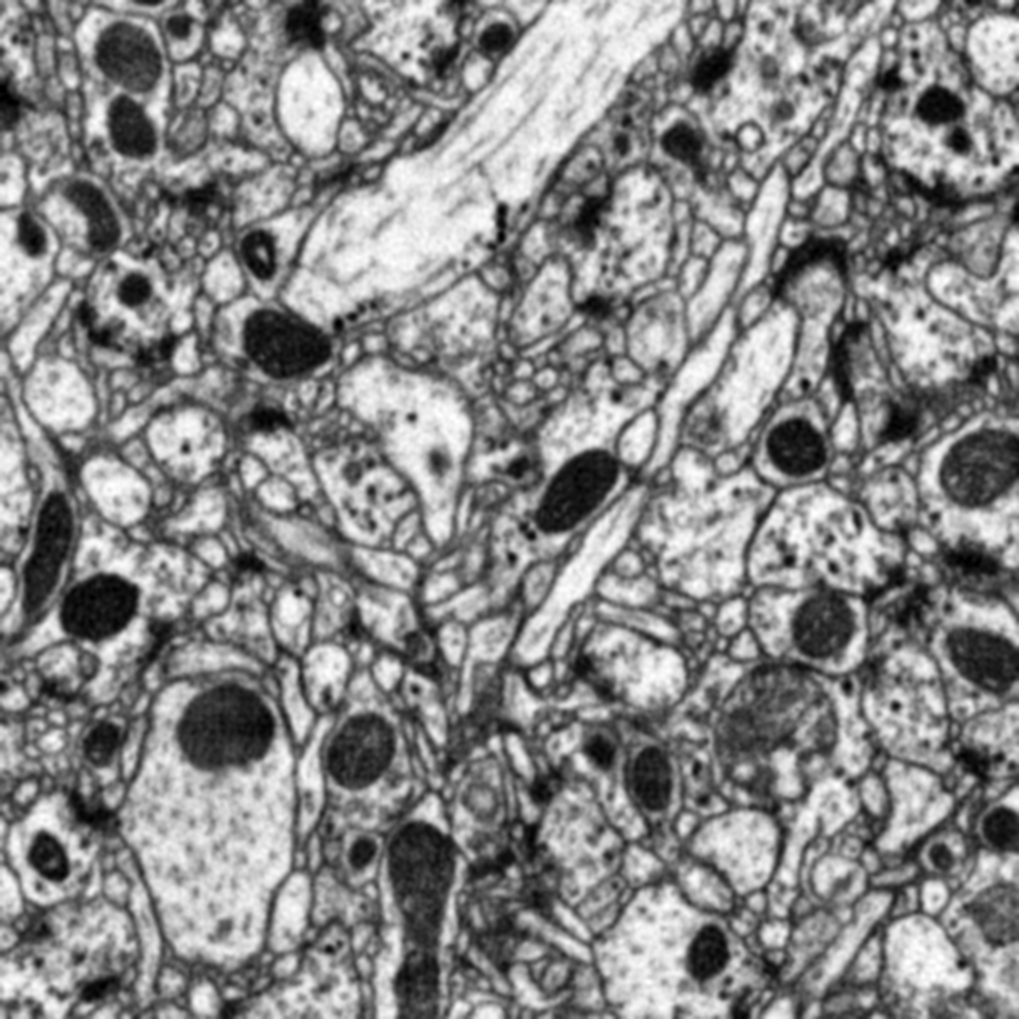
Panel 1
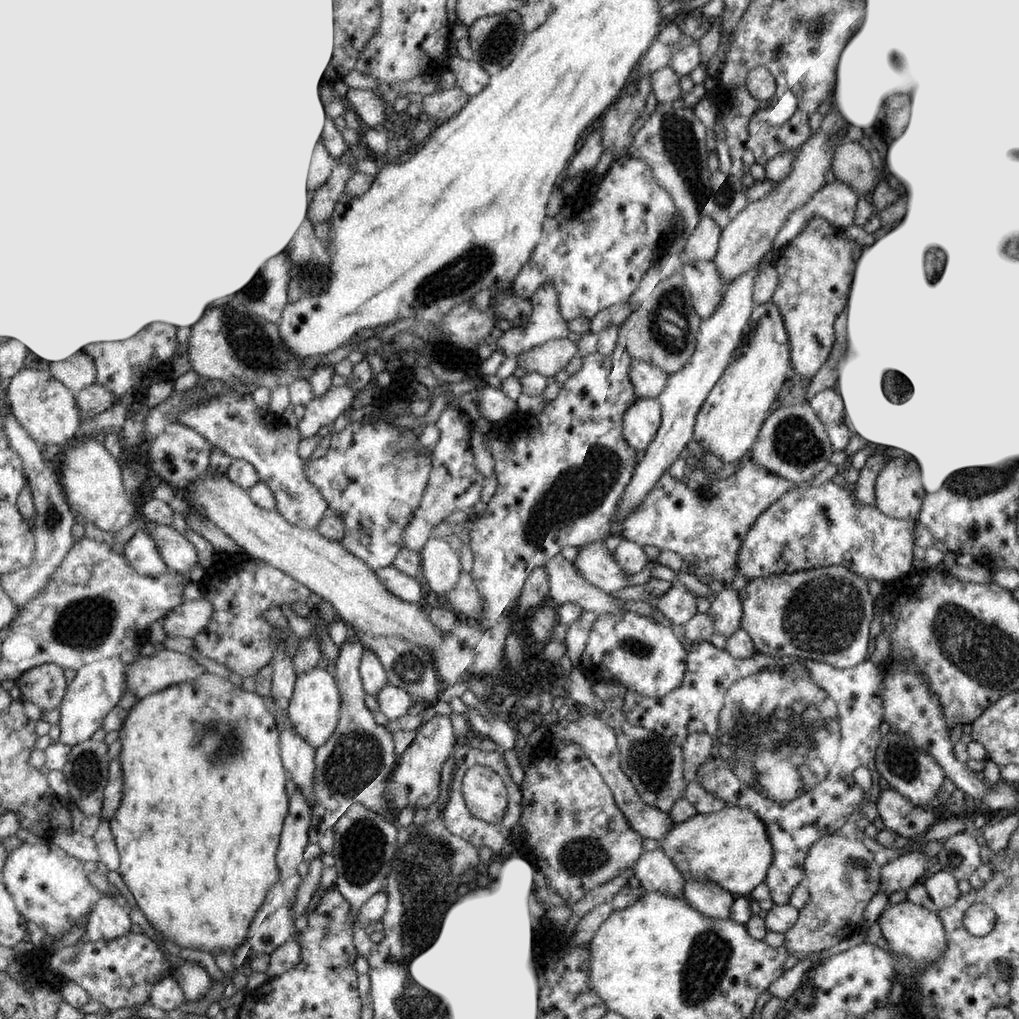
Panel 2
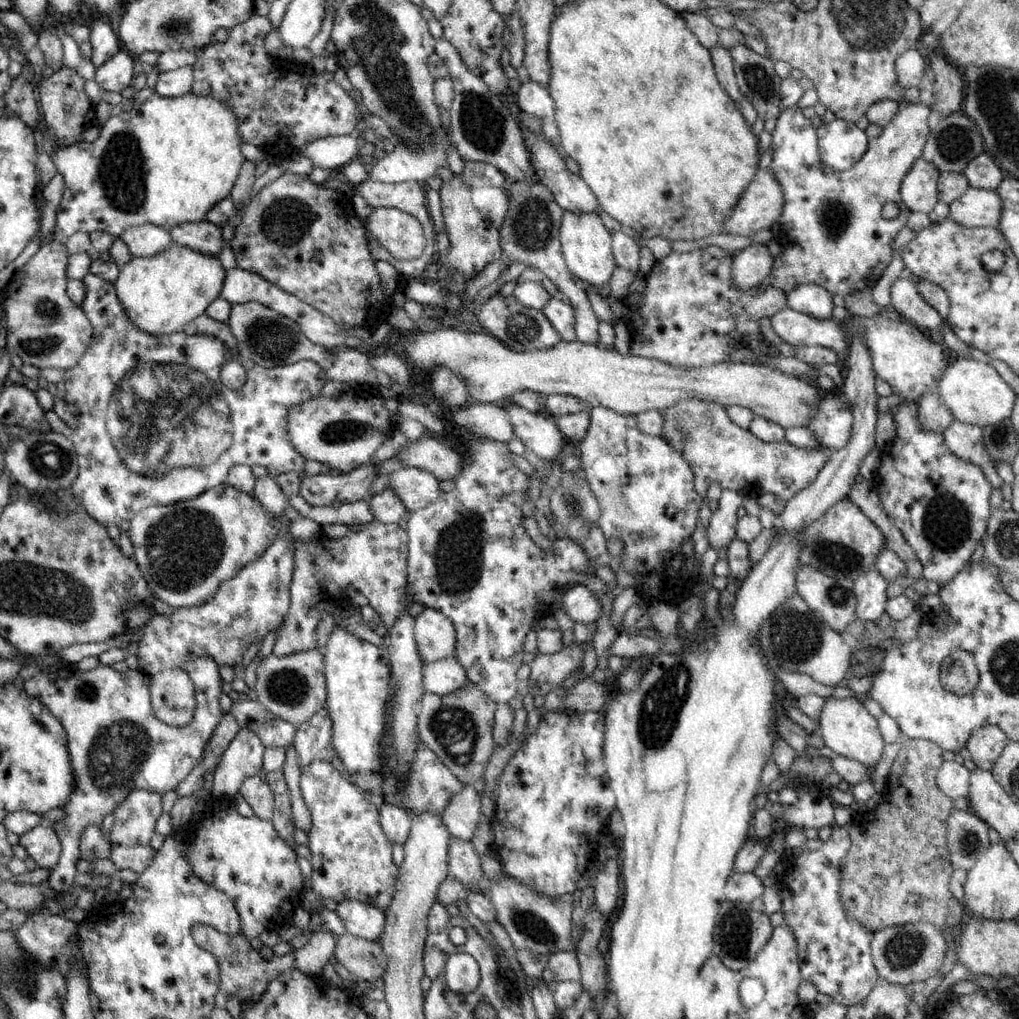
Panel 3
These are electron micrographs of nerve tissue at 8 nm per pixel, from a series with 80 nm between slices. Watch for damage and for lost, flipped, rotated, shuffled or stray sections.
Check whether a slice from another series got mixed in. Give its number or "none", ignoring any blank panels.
none

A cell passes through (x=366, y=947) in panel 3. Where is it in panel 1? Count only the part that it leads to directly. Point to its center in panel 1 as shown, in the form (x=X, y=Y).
(x=842, y=168)

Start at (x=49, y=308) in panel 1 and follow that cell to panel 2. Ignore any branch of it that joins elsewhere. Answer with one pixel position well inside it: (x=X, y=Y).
(x=12, y=356)

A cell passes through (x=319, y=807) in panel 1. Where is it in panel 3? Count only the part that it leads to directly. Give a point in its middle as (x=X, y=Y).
(x=531, y=99)

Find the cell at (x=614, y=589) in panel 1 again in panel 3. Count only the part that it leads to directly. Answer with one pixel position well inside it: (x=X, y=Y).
(x=415, y=488)

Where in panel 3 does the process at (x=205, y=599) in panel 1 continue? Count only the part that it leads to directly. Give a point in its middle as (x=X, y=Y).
(x=750, y=266)

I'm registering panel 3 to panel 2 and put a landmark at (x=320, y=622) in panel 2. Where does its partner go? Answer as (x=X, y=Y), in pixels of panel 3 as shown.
(x=624, y=333)

